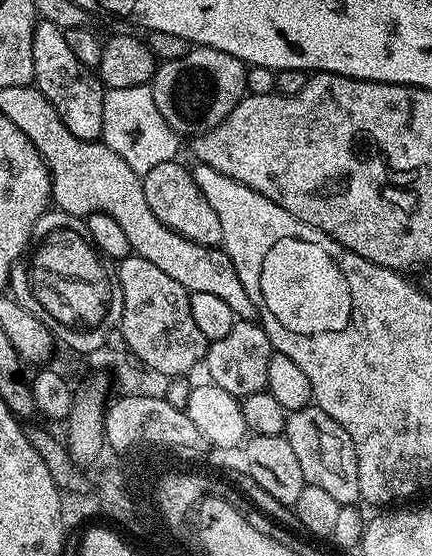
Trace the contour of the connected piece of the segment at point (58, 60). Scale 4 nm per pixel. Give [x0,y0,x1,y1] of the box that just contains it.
[33,21,105,142]

